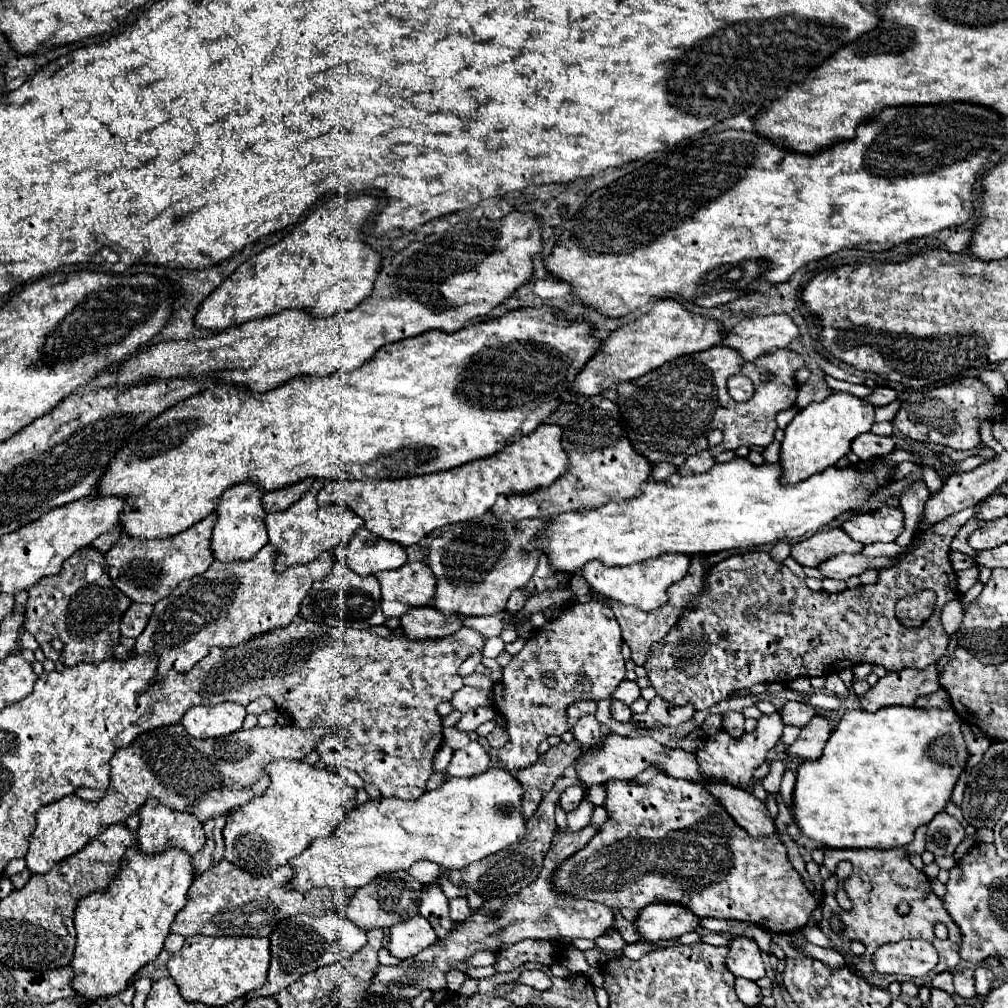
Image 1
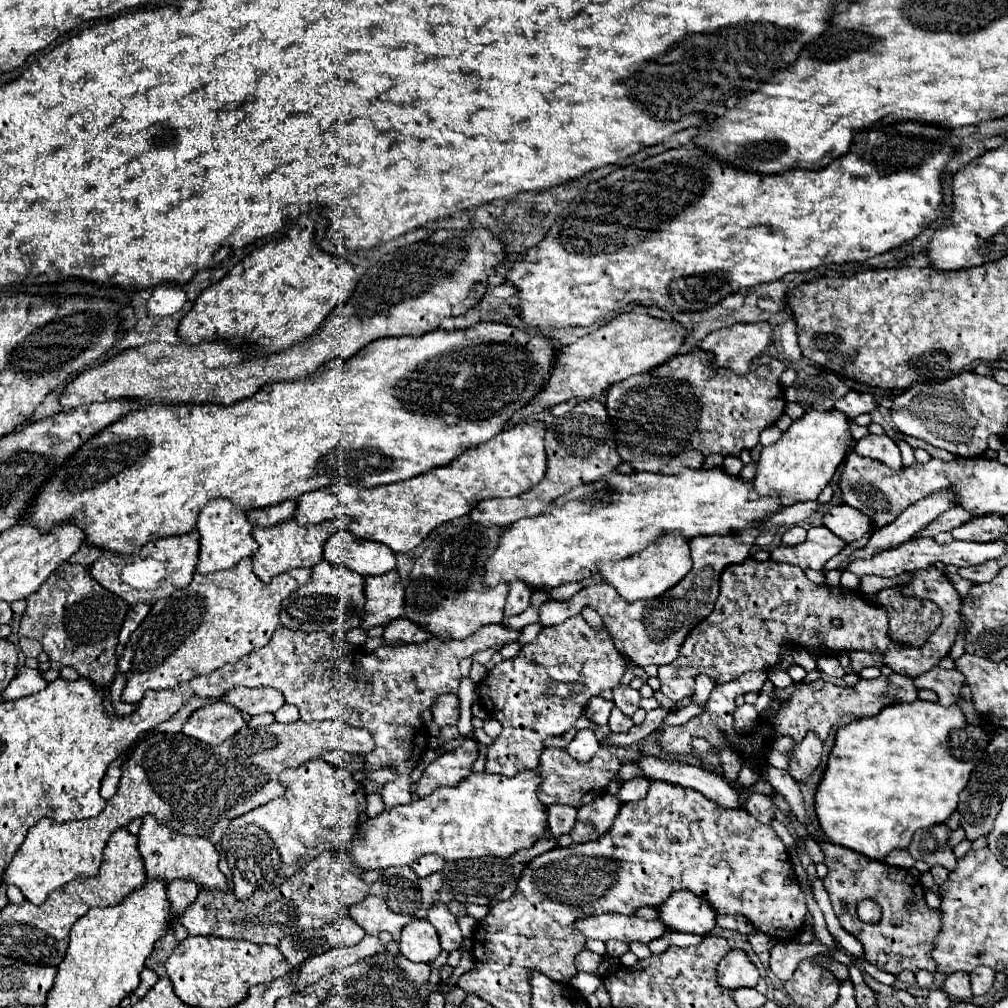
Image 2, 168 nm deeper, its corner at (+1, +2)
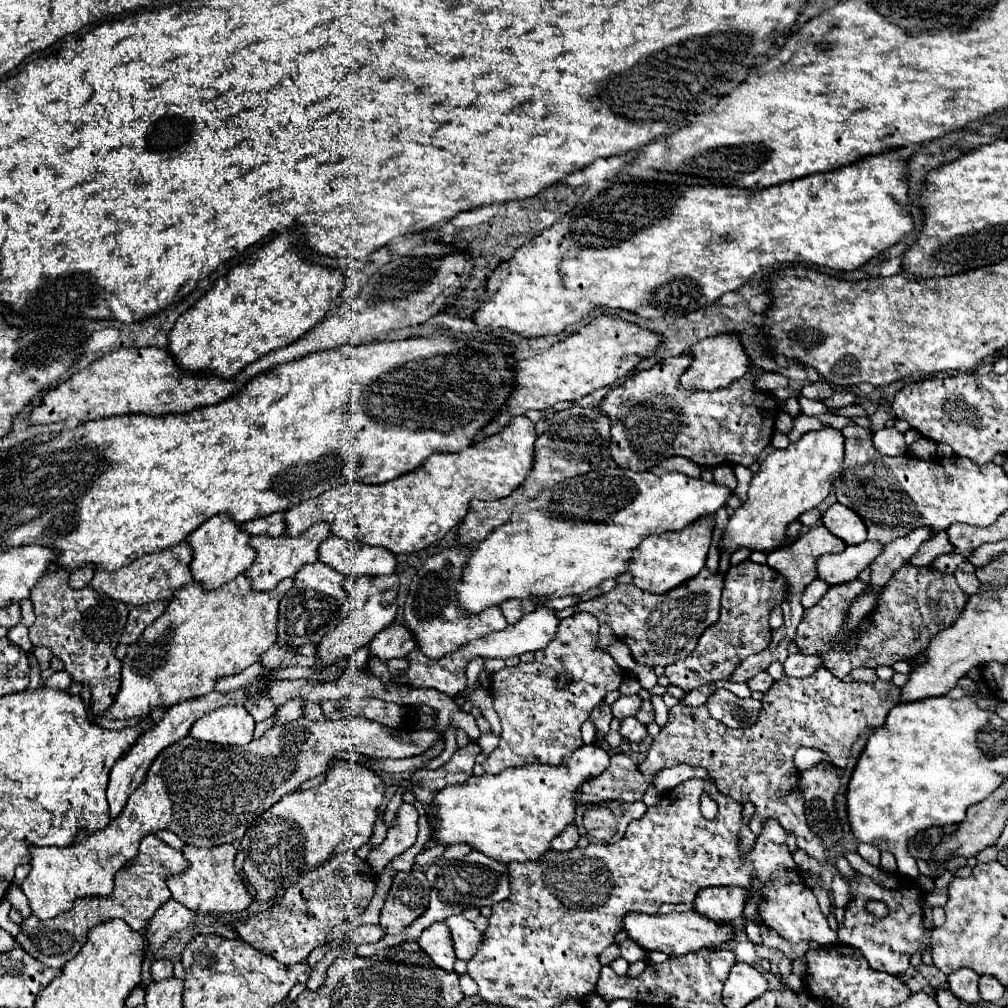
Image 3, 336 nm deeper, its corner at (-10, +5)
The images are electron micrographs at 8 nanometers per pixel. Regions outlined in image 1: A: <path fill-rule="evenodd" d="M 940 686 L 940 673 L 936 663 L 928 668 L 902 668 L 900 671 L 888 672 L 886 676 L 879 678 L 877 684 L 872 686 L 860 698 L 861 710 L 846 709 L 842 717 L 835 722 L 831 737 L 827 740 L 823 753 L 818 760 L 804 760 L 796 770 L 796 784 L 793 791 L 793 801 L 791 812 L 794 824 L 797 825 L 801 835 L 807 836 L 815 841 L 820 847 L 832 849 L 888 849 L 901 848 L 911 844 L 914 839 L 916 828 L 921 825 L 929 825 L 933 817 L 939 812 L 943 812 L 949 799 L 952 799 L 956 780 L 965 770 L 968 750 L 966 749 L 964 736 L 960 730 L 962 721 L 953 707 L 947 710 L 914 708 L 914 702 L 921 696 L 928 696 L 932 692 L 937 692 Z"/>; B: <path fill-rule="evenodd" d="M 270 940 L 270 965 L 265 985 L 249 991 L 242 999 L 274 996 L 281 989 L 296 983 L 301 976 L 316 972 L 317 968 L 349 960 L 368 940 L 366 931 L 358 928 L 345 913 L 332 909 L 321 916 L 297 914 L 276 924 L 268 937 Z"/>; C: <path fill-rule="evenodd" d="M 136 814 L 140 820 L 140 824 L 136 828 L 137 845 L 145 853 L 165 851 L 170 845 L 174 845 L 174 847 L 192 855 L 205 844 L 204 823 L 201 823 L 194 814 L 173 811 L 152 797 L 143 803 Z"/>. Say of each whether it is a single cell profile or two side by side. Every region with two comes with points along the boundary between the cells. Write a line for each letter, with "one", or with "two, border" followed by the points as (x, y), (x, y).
A: two, border (913, 706), (884, 705), (872, 712), (862, 709)
B: one
C: one

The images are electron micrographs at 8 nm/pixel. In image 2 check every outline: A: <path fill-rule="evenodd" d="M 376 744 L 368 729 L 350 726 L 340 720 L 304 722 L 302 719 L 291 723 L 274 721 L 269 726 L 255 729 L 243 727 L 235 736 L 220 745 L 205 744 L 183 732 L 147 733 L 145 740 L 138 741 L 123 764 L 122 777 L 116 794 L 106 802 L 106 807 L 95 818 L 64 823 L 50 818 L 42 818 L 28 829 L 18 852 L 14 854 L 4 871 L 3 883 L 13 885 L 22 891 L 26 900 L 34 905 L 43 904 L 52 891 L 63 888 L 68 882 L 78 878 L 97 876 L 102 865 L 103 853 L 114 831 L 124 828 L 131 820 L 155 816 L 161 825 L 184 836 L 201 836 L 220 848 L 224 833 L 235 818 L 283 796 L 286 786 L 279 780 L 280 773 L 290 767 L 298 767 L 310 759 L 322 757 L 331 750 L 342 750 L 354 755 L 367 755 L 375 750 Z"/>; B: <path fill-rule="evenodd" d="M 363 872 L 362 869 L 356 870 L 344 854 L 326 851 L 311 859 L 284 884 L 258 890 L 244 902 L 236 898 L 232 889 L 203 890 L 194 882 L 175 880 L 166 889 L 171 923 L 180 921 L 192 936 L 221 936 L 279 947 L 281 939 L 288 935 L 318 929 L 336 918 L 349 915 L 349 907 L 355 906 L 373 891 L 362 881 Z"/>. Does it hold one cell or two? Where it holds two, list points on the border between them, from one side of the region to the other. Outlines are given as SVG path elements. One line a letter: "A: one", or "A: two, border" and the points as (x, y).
A: one
B: two, border (199, 889), (195, 899), (183, 911), (179, 920)

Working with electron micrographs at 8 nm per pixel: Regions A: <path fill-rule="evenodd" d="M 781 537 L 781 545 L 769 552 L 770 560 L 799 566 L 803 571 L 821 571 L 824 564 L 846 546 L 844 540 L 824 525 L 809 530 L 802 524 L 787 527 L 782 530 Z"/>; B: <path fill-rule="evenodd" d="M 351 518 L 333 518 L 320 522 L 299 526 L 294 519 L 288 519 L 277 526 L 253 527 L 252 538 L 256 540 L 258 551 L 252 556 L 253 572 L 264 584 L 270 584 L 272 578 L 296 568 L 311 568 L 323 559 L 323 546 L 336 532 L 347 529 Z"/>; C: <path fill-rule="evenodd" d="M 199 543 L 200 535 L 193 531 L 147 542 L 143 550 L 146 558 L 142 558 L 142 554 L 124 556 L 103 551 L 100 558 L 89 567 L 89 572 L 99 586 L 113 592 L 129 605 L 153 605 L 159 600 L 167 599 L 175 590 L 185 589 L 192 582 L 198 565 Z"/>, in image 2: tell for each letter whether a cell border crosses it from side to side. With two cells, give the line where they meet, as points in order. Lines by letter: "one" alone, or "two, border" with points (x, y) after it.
A: two, border (807, 530), (803, 541), (797, 544), (781, 545)
B: one
C: one

